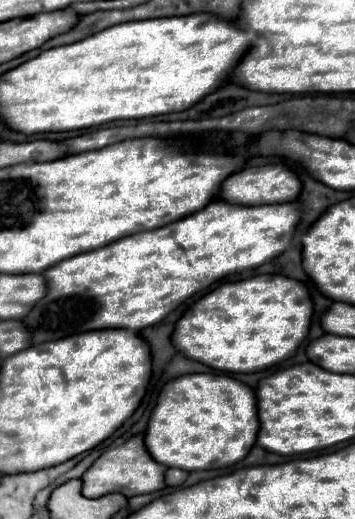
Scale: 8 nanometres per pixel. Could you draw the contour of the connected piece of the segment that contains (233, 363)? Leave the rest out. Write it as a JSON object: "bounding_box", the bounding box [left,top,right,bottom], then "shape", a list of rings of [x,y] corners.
{"bounding_box":[171,274,313,374],"shape":[[[261,274],[237,282],[223,282],[205,296],[201,296],[197,302],[193,302],[177,320],[171,342],[183,356],[207,364],[215,370],[231,374],[251,374],[267,370],[291,358],[309,334],[311,316],[313,302],[303,282],[279,274]]]}

